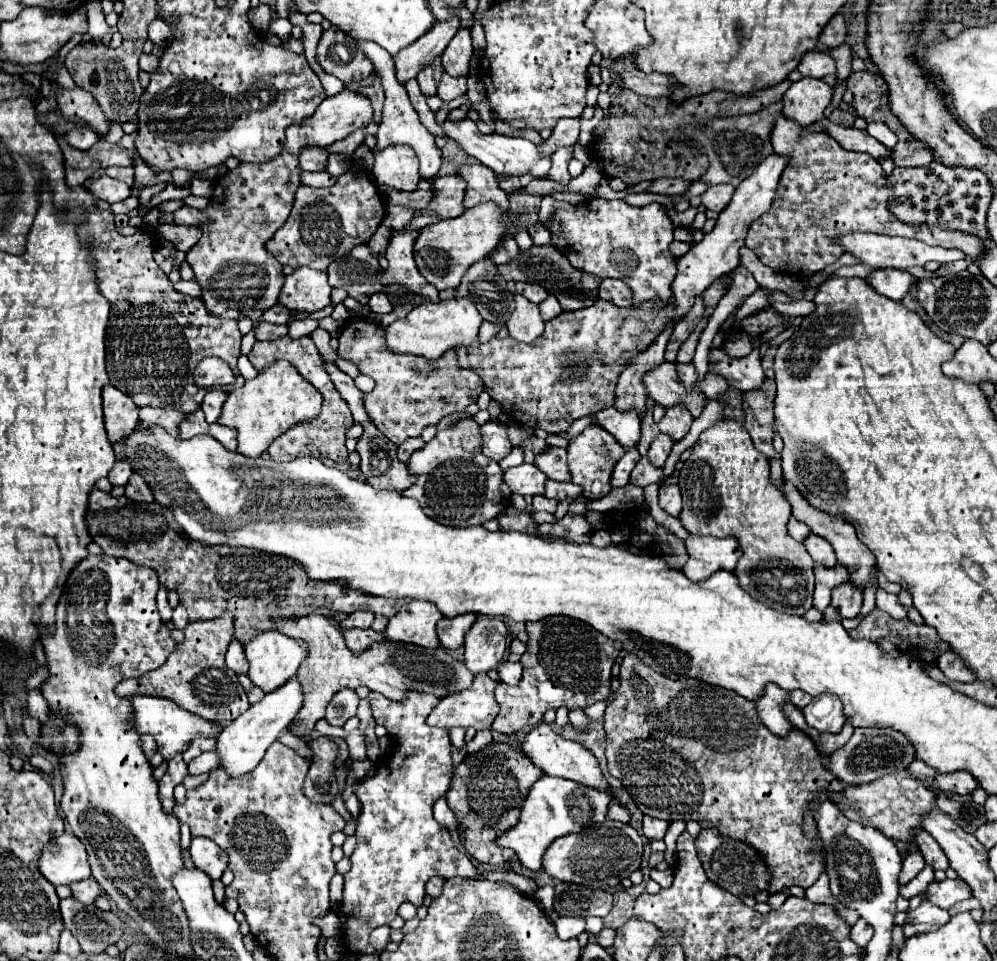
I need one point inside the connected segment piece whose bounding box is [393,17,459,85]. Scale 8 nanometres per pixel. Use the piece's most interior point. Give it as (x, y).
(408, 63)

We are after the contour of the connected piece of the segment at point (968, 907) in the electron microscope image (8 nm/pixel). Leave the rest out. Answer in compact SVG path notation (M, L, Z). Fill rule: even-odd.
M971 897L967 900L954 904L949 909L949 913L951 916L955 916L959 913L970 912L973 909L981 909L981 905L977 899Z

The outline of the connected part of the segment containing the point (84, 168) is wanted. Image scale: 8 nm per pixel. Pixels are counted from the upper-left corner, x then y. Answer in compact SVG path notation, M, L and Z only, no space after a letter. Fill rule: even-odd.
M57 137L57 141L65 155L65 175L69 187L83 185L99 169L113 165L119 167L133 165L133 159L127 155L127 151L121 149L119 145L111 145L109 141L101 141L101 145L93 145L89 151L69 147L63 137Z

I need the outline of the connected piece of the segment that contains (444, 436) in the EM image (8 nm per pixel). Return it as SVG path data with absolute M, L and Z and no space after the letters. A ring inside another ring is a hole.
M463 419L459 425L439 431L433 441L411 455L407 467L419 479L403 495L417 499L425 515L441 525L483 525L511 505L511 491L503 481L503 469L493 459L483 457L479 425L473 419Z

